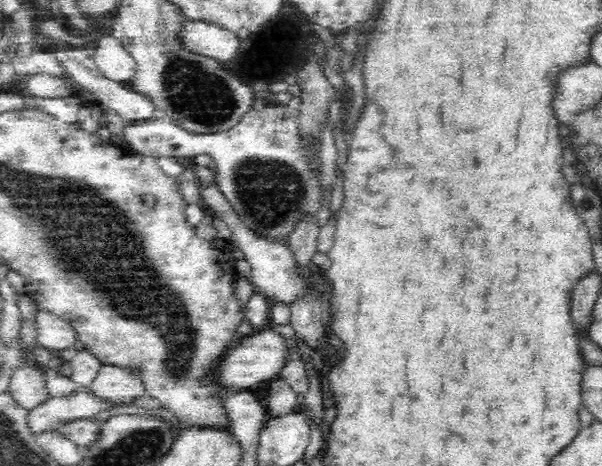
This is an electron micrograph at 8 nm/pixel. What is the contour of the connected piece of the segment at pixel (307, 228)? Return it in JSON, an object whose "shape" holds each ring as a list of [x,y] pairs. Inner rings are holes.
{"shape":[[[300,221],[293,233],[290,233],[287,245],[296,259],[296,263],[306,269],[306,273],[310,268],[314,268],[311,258],[317,251],[318,242],[318,224],[316,221]]]}

